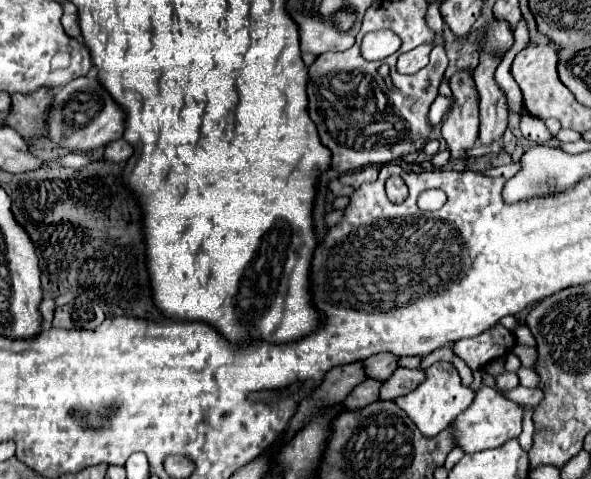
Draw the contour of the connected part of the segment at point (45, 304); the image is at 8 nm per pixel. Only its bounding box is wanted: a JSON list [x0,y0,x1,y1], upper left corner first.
[40,300,54,328]

